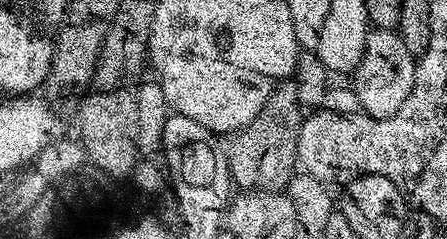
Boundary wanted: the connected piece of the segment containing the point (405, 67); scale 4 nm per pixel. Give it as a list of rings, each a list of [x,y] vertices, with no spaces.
[[[373,28],[370,31],[363,58],[359,62],[356,72],[351,76],[351,87],[359,98],[361,109],[371,118],[386,120],[391,118],[407,102],[415,82],[417,62],[411,51],[407,50],[406,43],[397,30],[391,28]]]

